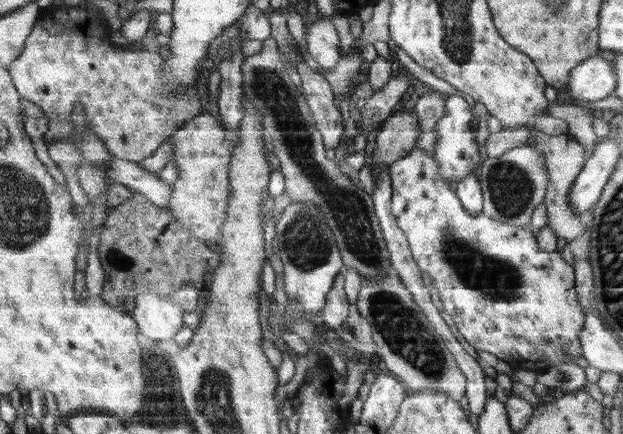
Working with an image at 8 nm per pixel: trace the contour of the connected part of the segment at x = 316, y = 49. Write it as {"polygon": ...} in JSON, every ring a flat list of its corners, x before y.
{"polygon":[[321,22,305,29,307,51,312,58,324,69,333,70,342,60,341,40,335,26]]}

